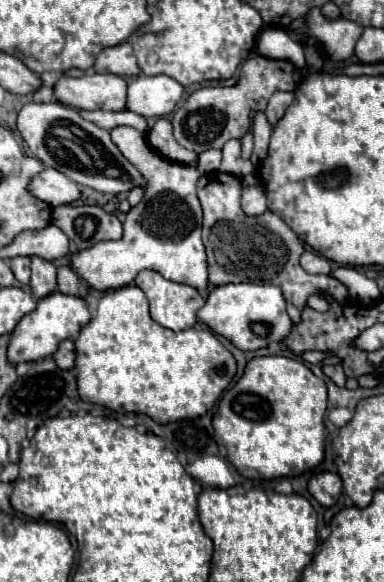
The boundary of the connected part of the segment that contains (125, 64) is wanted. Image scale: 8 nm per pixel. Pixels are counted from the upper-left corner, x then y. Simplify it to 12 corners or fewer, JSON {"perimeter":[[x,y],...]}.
{"perimeter":[[131,44],[101,50],[93,72],[137,76]]}

